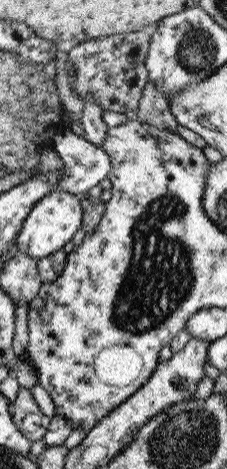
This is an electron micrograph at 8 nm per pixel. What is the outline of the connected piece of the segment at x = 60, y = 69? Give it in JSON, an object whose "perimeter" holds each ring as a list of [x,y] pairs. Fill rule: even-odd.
{"perimeter":[[[57,49],[55,50],[55,87],[58,93],[59,101],[67,112],[70,113],[70,123],[68,127],[73,134],[83,138],[82,127],[79,119],[81,118],[84,101],[79,99],[79,96],[75,95],[71,88],[71,78],[66,73],[66,61],[68,54]]]}

